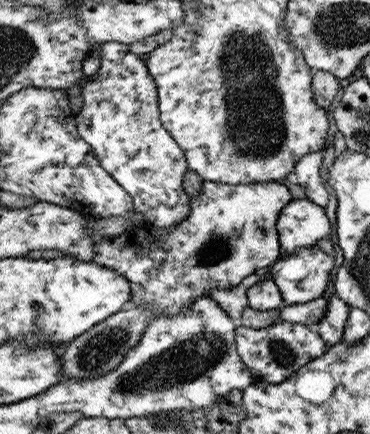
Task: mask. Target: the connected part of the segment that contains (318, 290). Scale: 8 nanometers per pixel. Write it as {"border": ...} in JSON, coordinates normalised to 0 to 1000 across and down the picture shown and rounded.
{"border":[[[851,567],[816,569],[797,583],[762,590],[759,601],[751,601],[743,613],[730,615],[732,645],[765,675],[768,700],[830,698],[846,689],[873,684],[889,647],[895,647],[895,620],[900,594],[884,583]]]}

